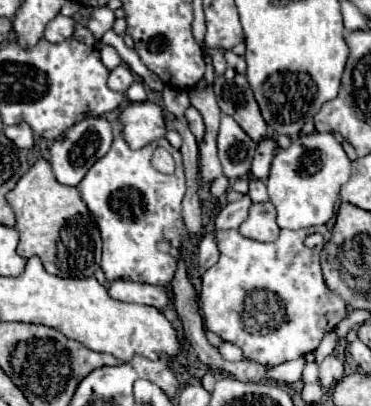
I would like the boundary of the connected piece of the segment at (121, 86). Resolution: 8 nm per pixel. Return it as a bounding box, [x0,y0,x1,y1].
[109,62,135,92]

